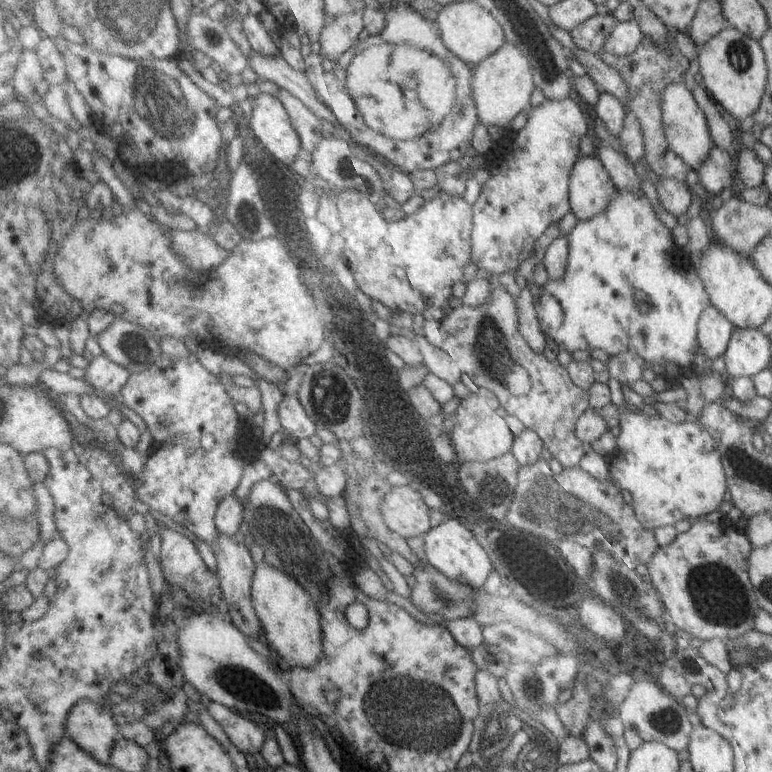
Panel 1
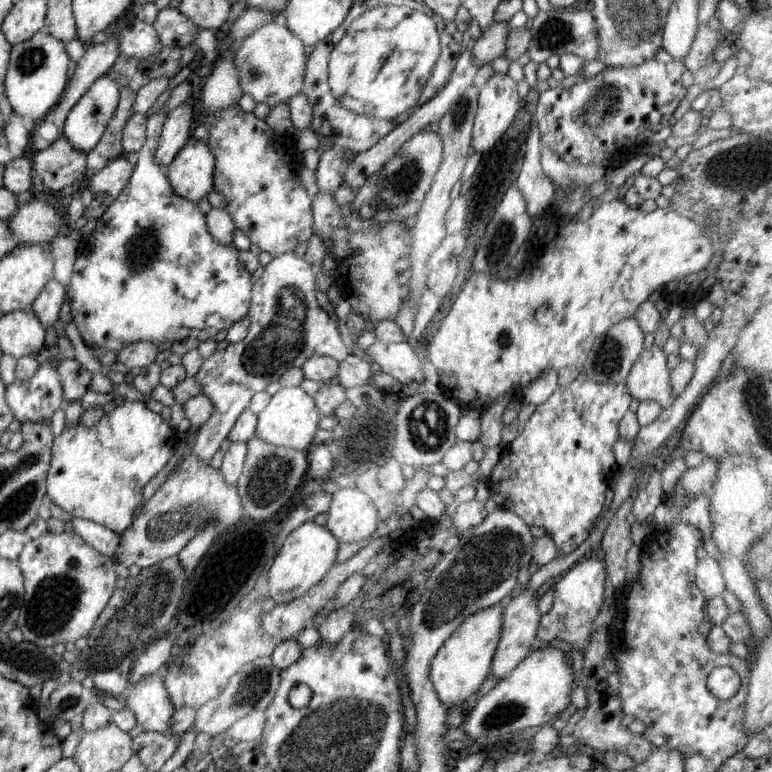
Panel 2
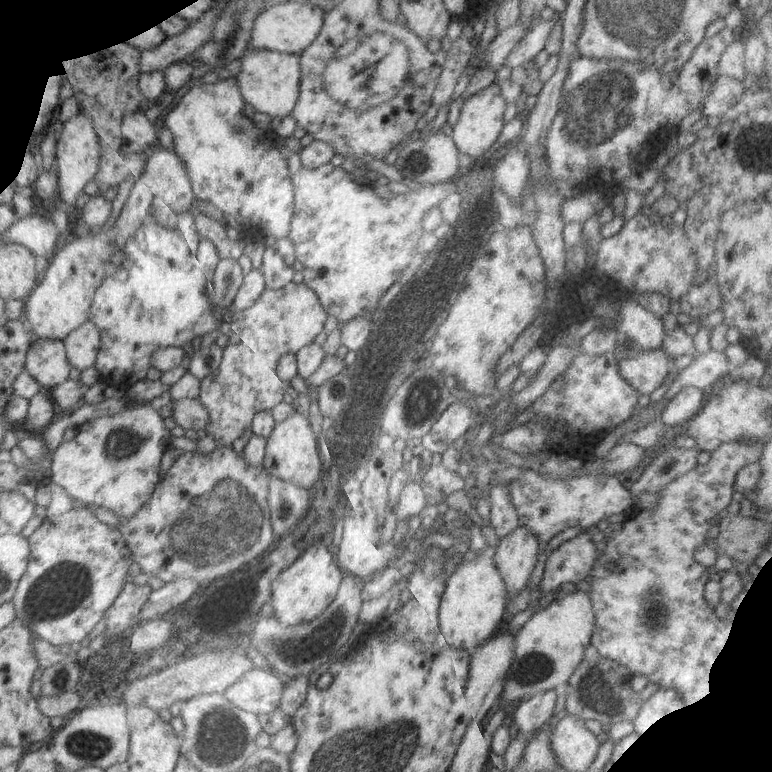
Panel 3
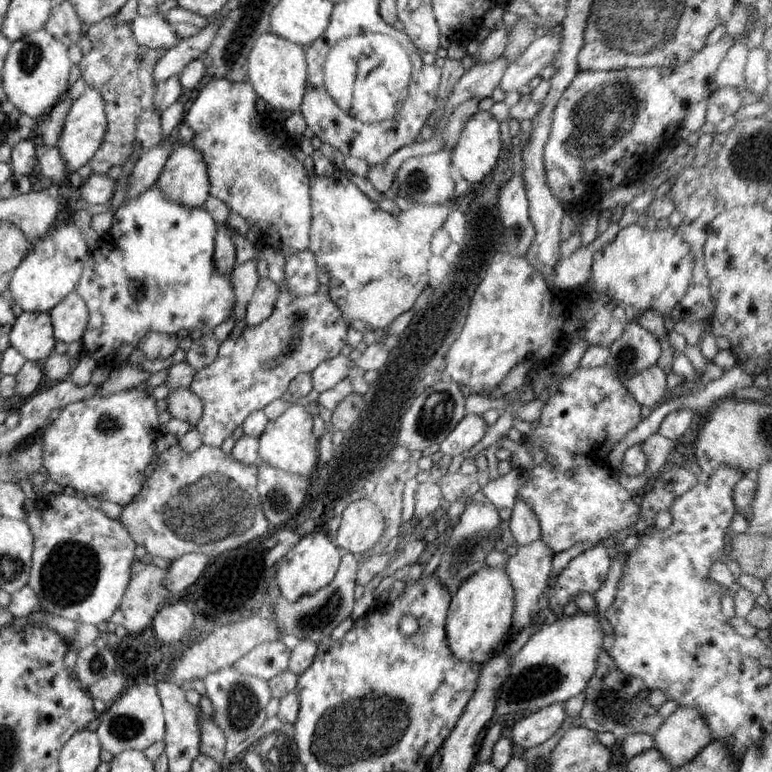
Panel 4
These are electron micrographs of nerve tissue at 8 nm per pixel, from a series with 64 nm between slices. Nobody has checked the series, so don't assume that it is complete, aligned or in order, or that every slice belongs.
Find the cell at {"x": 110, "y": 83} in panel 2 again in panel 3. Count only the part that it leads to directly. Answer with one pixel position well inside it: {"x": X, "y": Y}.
{"x": 78, "y": 151}

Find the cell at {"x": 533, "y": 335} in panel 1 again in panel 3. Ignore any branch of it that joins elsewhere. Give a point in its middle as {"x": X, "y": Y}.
{"x": 253, "y": 283}

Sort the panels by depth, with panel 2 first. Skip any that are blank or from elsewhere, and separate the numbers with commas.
2, 1, 4, 3

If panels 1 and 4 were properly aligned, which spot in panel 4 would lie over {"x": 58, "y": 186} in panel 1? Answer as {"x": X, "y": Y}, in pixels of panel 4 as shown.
{"x": 704, "y": 189}

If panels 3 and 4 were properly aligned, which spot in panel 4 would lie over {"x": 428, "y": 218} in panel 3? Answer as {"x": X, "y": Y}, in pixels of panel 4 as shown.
{"x": 438, "y": 240}

